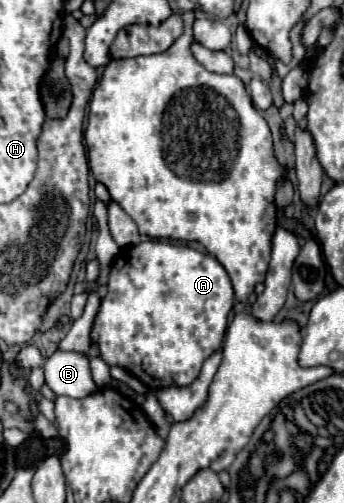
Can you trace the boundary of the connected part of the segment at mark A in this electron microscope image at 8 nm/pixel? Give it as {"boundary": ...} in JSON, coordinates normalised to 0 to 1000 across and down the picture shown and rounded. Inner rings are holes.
{"boundary":[[[416,479],[387,491],[358,491],[328,519],[311,586],[294,598],[270,642],[265,674],[288,682],[294,710],[311,726],[346,726],[398,750],[427,773],[474,773],[549,765],[573,753],[602,710],[642,694],[660,630],[677,610],[677,571],[648,527],[608,503],[584,503],[549,487],[491,479]]]}

